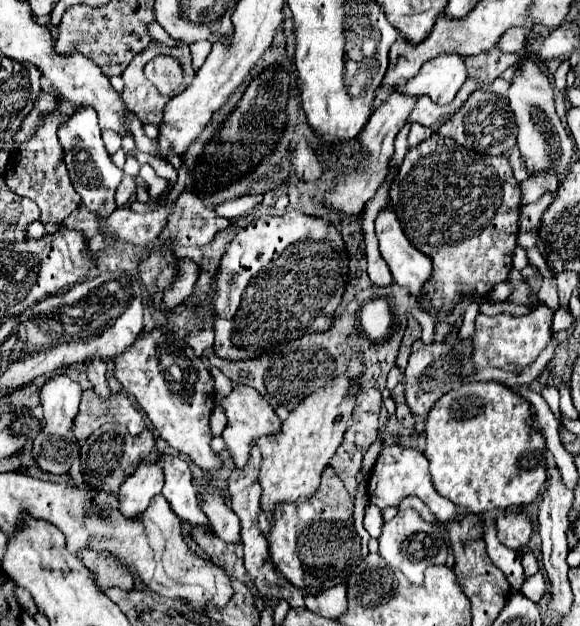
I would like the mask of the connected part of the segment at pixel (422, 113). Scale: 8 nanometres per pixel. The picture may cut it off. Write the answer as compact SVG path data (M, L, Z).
M468 80L462 86L460 94L454 98L454 102L452 104L446 104L446 106L438 106L430 98L422 96L422 98L418 98L414 110L410 112L408 122L418 122L422 126L432 126L440 116L452 116L456 110L460 110L460 106L466 102L468 94L472 94L474 90L476 90L476 82L474 80Z

